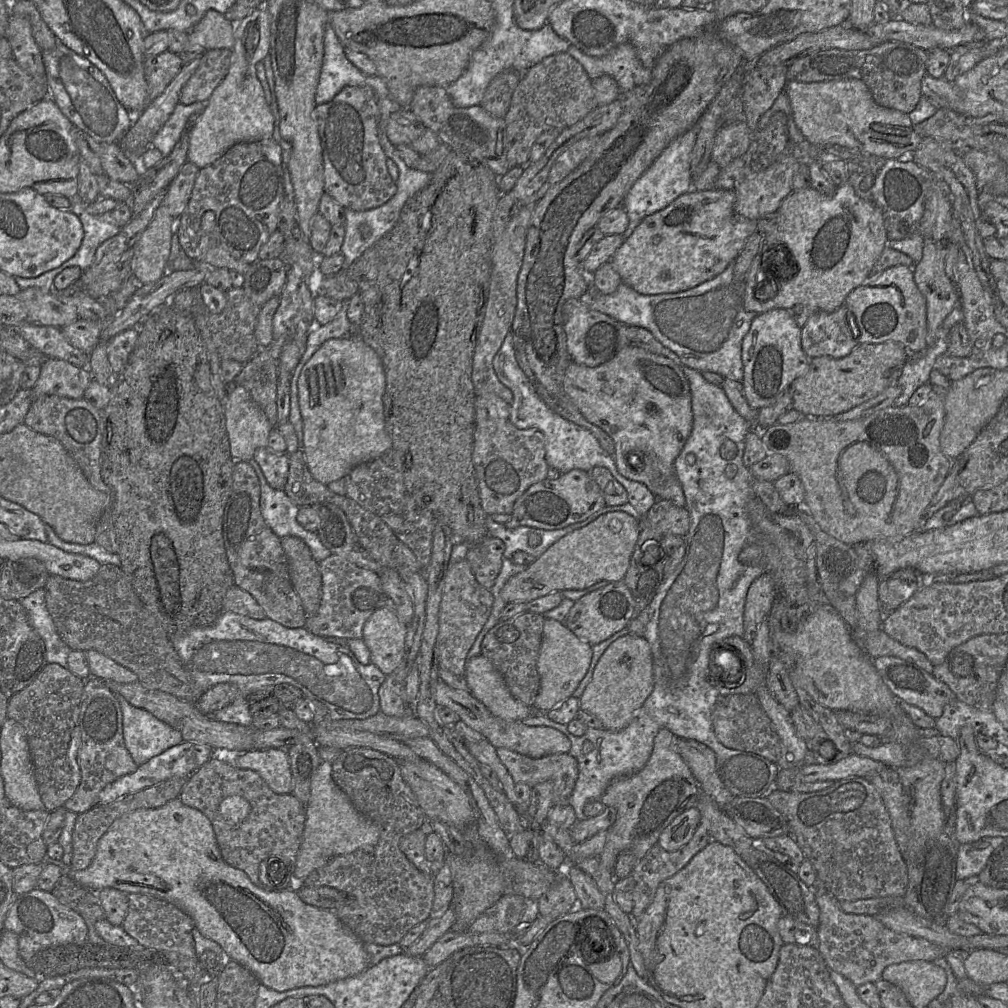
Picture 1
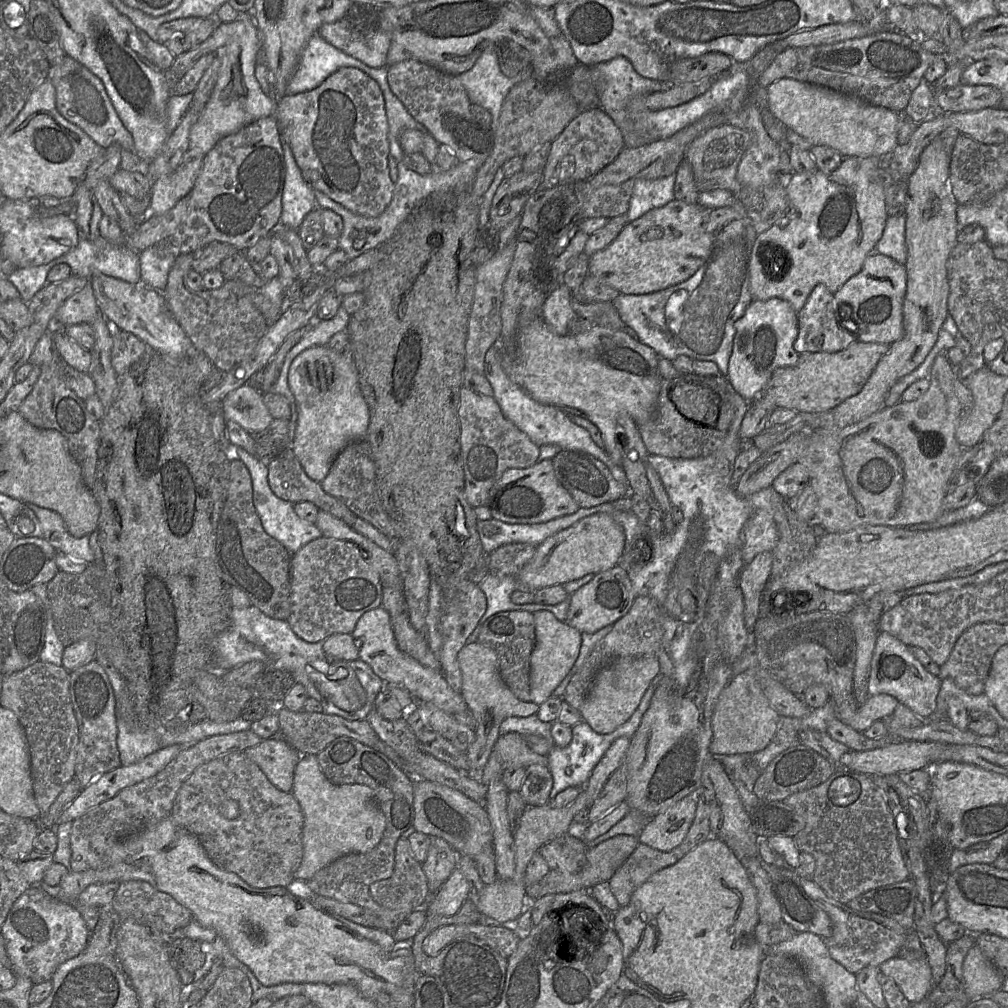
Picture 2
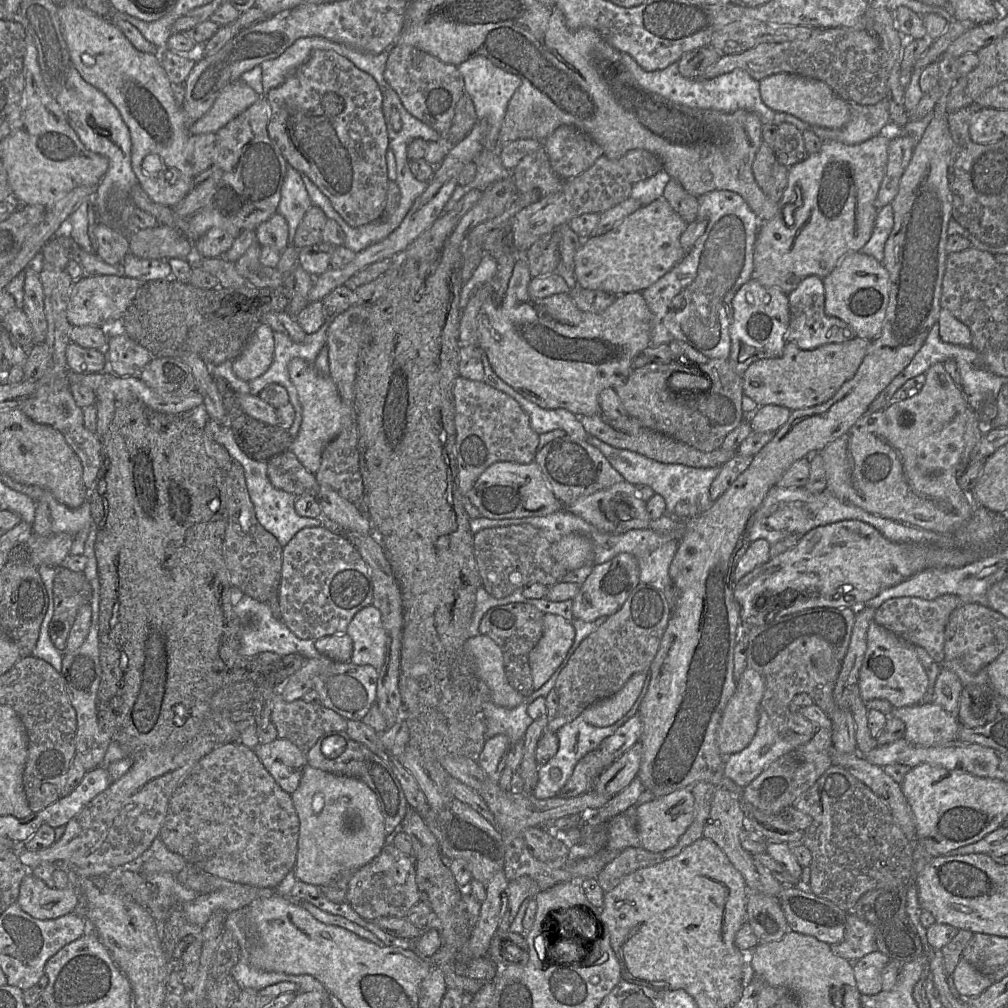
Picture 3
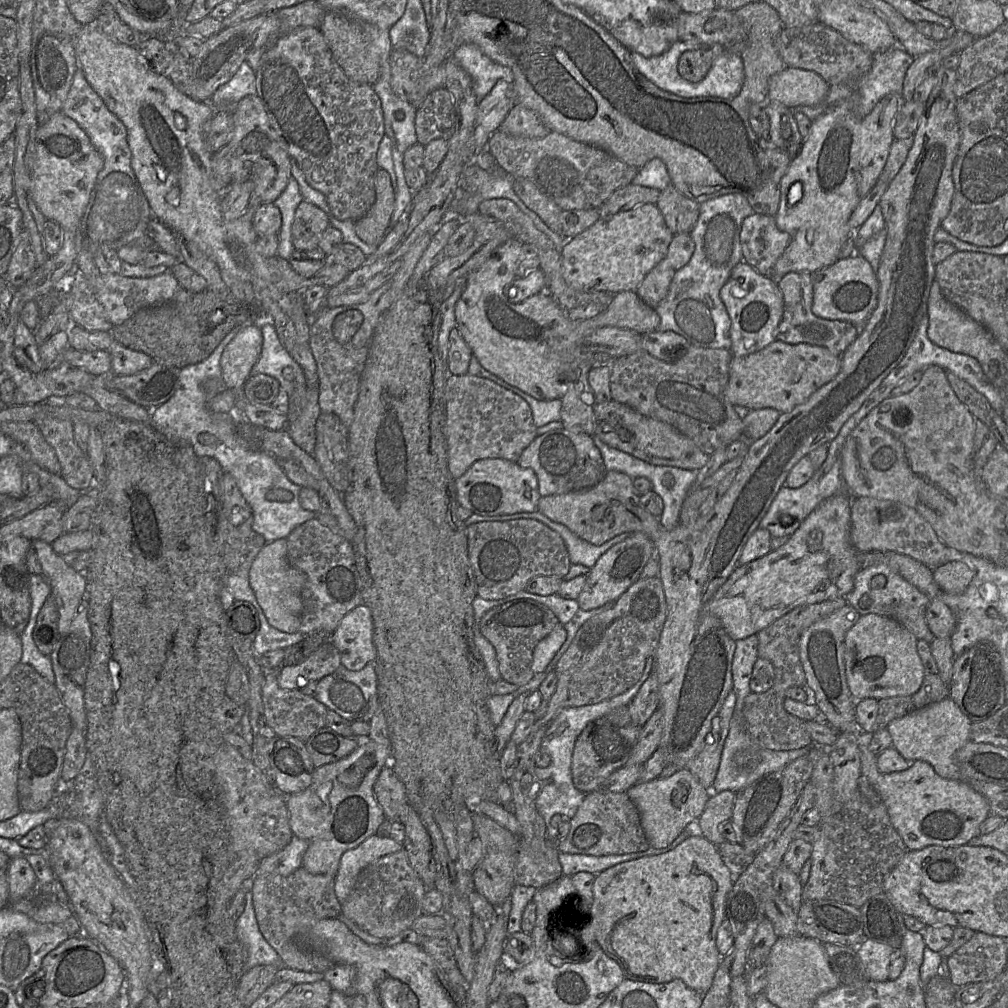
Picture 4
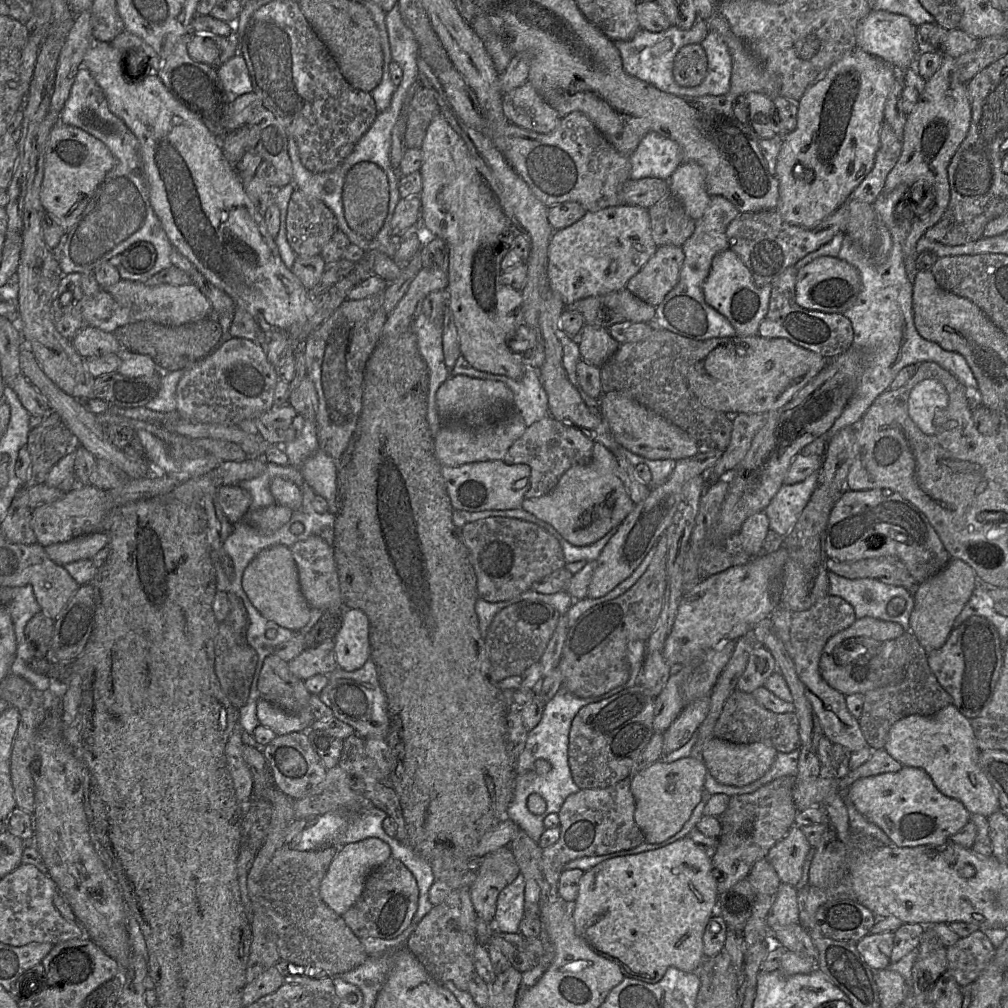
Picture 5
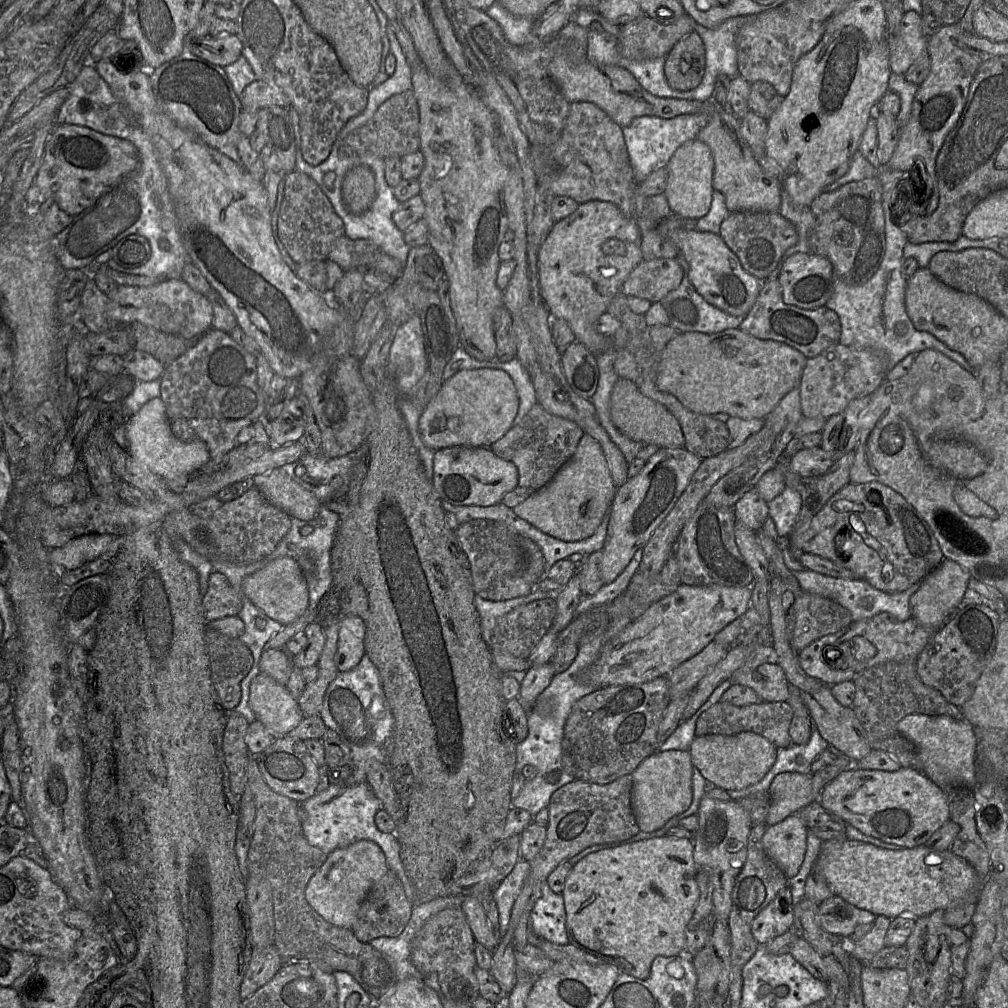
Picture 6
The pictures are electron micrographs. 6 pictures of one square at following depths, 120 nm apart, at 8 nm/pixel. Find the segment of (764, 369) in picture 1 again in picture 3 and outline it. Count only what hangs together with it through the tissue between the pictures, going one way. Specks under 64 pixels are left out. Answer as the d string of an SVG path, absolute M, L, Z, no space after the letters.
M751 278L741 286L732 300L733 320L729 332L731 350L729 362L734 371L742 376L755 361L777 358L783 353L789 325L788 294L775 287L765 287Z

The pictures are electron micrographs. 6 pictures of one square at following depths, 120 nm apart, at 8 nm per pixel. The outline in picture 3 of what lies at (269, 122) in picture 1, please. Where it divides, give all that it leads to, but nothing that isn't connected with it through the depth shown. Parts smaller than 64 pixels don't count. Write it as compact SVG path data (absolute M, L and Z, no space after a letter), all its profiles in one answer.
M240 79L230 83L222 90L211 108L190 127L191 135L216 133L260 97Z

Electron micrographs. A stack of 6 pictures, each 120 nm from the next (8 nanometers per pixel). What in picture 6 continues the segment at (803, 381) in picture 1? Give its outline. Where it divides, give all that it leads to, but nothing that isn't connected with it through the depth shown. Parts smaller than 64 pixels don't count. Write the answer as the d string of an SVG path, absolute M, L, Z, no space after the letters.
M739 328L713 334L683 332L665 346L656 384L659 390L672 394L684 407L697 414L725 413L743 419L765 419L789 391L799 388L807 360L804 354L784 343L762 340Z

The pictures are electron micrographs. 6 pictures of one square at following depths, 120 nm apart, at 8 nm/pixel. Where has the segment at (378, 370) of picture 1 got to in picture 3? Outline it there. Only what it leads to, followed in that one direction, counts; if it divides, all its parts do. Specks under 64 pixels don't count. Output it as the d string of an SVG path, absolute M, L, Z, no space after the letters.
M294 358L288 365L289 377L295 386L302 405L302 422L297 436L292 440L289 450L292 451L305 469L315 474L321 464L322 453L327 444L332 441L345 427L355 424L353 404L346 404L340 397L337 387L329 375L321 374L301 358Z

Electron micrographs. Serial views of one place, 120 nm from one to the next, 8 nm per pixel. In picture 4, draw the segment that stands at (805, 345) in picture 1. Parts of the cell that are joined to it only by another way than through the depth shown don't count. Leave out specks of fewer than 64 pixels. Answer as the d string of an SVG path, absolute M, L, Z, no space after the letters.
M807 271L789 272L777 280L777 285L783 295L783 314L776 331L776 339L789 344L806 343L825 347L835 355L841 355L858 337L856 327L846 321L829 320L816 316L811 308L813 303L812 274Z

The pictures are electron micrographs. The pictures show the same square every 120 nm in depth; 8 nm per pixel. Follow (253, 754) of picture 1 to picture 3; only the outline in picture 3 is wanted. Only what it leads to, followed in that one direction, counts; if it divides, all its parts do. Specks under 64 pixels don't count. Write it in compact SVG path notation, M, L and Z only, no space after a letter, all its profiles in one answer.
M279 737L259 744L254 752L282 790L292 794L298 788L303 769L308 764L306 753Z

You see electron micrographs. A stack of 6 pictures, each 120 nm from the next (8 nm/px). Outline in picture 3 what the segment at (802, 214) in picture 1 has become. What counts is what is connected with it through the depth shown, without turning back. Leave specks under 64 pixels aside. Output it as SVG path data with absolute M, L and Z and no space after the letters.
M881 134L854 145L825 141L819 152L791 166L778 212L758 230L752 278L789 294L804 278L816 275L822 279L843 257L859 252L874 229L879 210L875 200L885 174L889 142Z

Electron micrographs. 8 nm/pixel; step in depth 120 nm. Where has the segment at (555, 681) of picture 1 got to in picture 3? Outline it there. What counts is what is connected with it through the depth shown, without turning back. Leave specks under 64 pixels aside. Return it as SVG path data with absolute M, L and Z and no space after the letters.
M551 613L543 617L543 633L529 653L533 690L539 690L562 664L575 638L570 621Z

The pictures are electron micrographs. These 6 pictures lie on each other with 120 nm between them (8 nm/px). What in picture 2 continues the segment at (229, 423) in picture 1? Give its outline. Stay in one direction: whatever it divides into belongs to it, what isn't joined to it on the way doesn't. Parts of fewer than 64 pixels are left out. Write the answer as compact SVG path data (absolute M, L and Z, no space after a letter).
M252 384L231 391L222 404L226 423L237 424L251 434L268 430L273 420L262 392Z

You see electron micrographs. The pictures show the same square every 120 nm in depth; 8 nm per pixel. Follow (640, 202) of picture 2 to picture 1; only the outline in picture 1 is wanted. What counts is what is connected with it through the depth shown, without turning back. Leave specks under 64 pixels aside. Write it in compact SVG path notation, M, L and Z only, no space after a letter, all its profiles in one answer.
M697 124L677 137L674 145L665 151L641 179L630 188L622 204L629 218L627 229L622 234L624 240L633 233L646 216L666 208L679 196L692 190L690 159L696 136Z

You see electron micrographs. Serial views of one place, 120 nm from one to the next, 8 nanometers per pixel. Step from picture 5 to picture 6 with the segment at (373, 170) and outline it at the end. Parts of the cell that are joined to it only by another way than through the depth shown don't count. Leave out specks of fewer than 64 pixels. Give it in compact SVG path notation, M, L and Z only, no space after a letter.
M366 166L349 170L342 183L342 201L348 212L365 213L376 197L375 176Z

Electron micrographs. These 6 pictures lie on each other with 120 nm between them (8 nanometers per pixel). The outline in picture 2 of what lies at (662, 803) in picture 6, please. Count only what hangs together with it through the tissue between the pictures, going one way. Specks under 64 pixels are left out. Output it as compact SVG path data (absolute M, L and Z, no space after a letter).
M690 794L666 811L648 819L638 841L654 849L667 852L681 844L695 818L697 799Z

